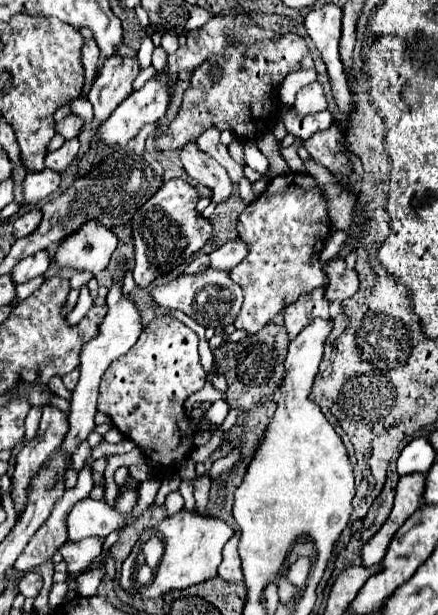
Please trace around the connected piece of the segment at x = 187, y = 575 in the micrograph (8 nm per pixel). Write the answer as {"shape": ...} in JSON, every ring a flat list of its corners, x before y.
{"shape":[[181,510,165,518,157,526,153,526,153,532,161,534,163,544,165,544,165,554,151,582,145,586,139,586,139,594,143,598,157,598,169,590,183,590,187,586,215,578,217,568,221,564,221,548,233,536,235,530,227,526,221,518,201,516,199,512]]}

